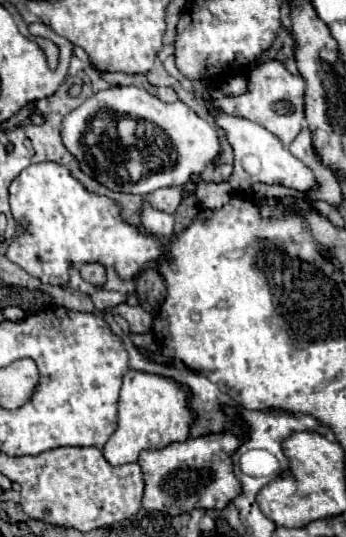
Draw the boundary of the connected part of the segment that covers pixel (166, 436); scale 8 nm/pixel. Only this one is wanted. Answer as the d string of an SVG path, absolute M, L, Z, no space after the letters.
M129 369L123 377L123 387L121 387L121 395L119 395L119 425L117 431L111 435L111 439L107 441L107 445L103 447L103 455L111 465L123 465L123 463L131 463L137 461L139 453L143 449L161 449L173 441L187 441L189 439L189 431L193 421L197 419L193 407L189 405L191 401L191 389L171 377L163 377L163 375L153 375L153 373L143 373L143 371L135 371Z

